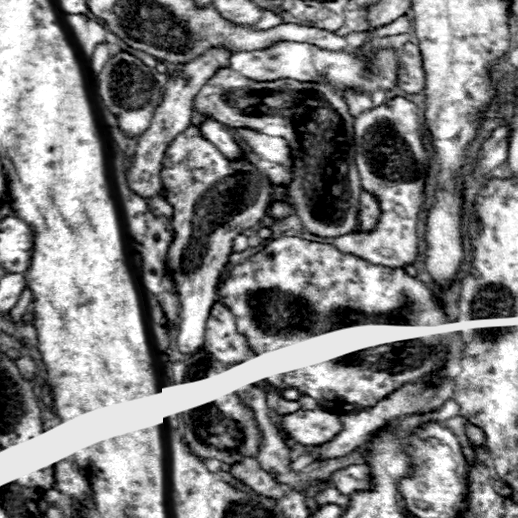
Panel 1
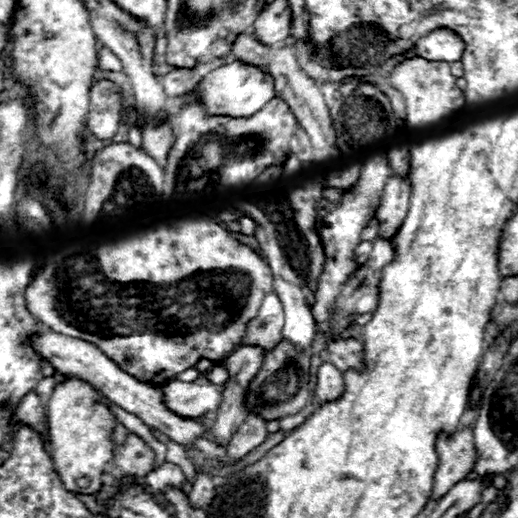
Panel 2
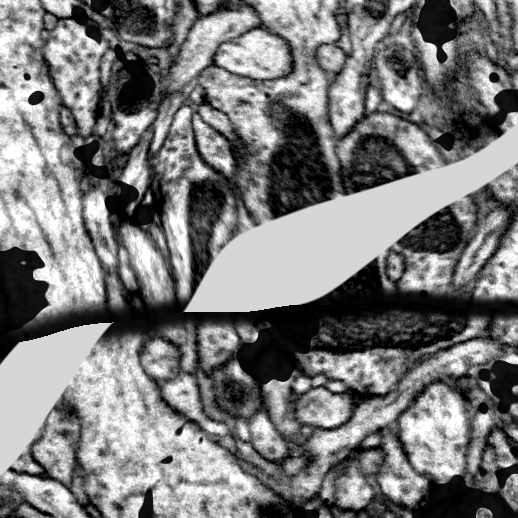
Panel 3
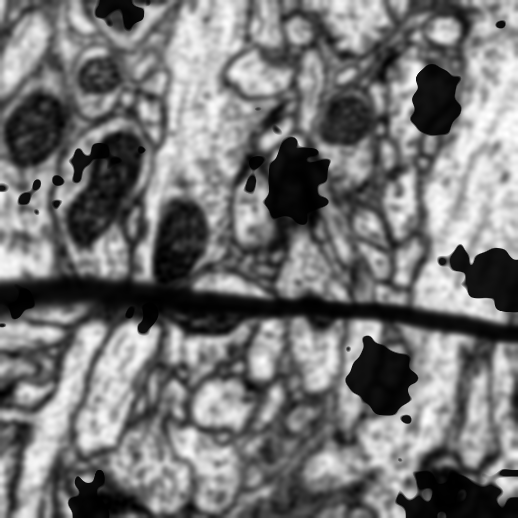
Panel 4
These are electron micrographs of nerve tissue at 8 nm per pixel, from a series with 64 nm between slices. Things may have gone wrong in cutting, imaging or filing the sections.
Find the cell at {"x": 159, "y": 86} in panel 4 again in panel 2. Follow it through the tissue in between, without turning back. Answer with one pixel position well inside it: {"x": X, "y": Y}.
{"x": 178, "y": 83}

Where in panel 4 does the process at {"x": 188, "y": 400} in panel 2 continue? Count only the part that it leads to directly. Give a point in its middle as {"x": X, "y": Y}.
{"x": 215, "y": 404}

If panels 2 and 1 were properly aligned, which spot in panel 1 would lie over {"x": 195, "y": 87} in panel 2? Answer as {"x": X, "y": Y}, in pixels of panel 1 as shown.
{"x": 318, "y": 51}

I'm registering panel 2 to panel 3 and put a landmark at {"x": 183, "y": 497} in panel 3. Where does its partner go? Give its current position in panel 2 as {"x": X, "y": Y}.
{"x": 334, "y": 488}

